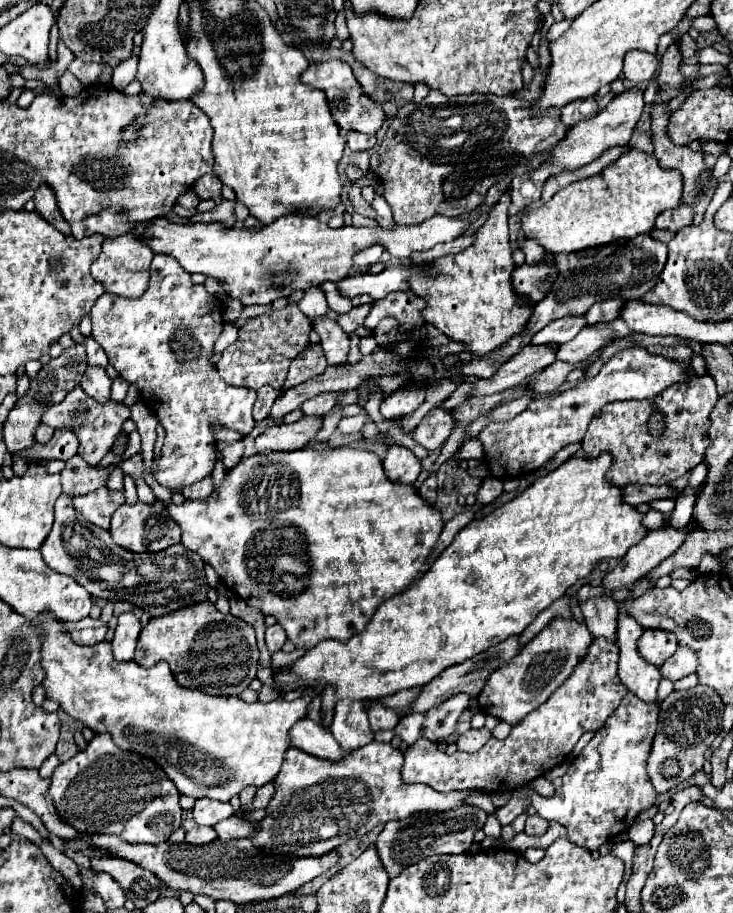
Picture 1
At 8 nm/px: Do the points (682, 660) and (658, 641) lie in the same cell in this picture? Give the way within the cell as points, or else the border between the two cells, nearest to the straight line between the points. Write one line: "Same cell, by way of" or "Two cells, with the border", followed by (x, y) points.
Two cells, with the border (659, 669), (666, 663), (666, 660), (669, 660), (674, 655), (674, 652), (676, 652), (676, 650), (678, 650), (679, 647)

